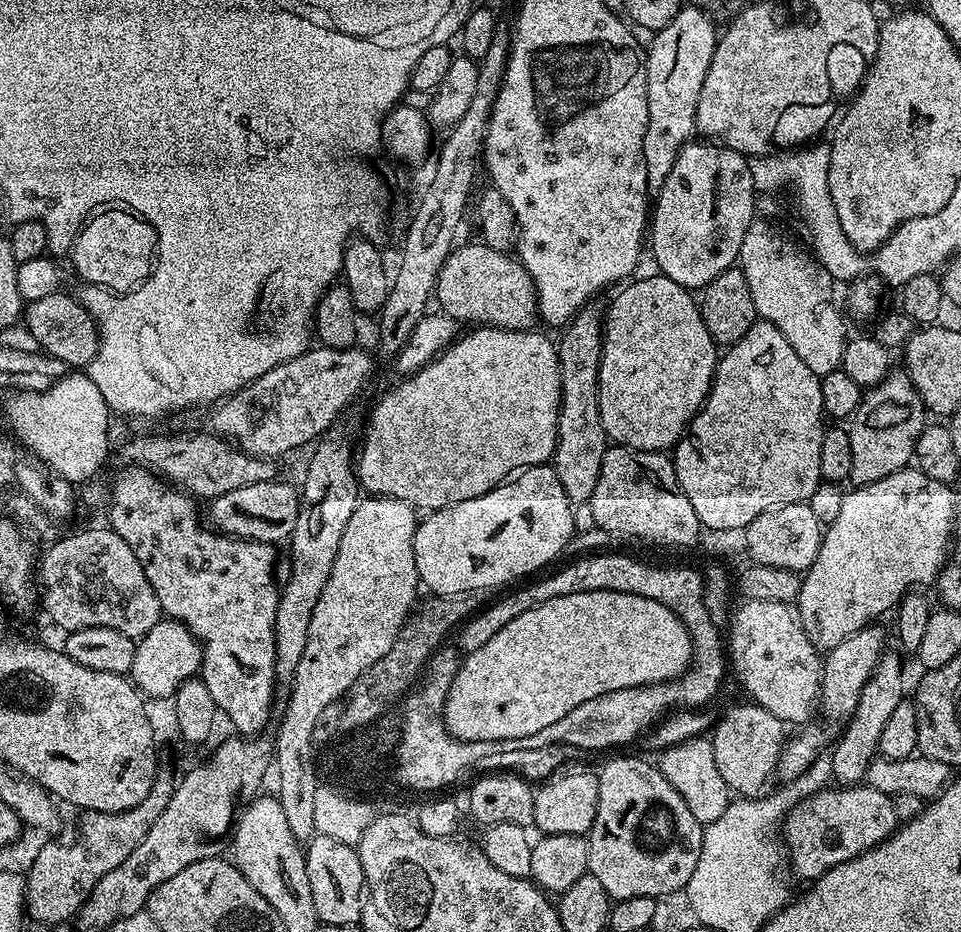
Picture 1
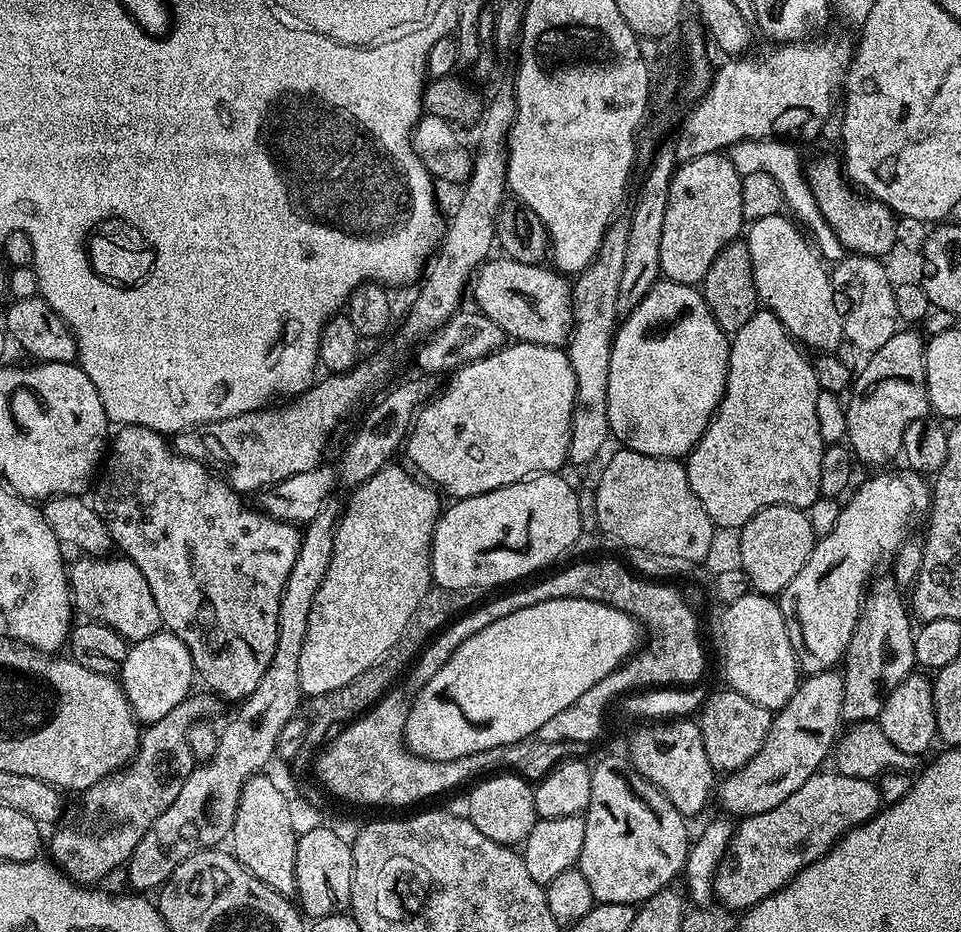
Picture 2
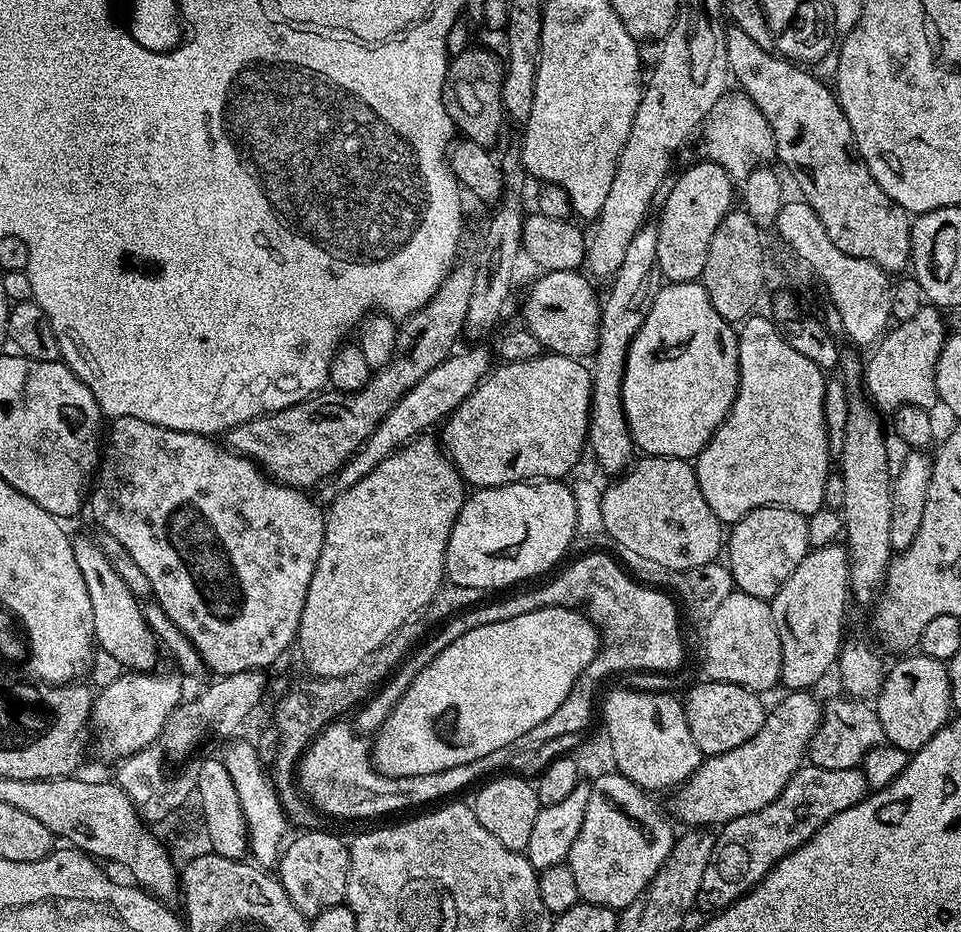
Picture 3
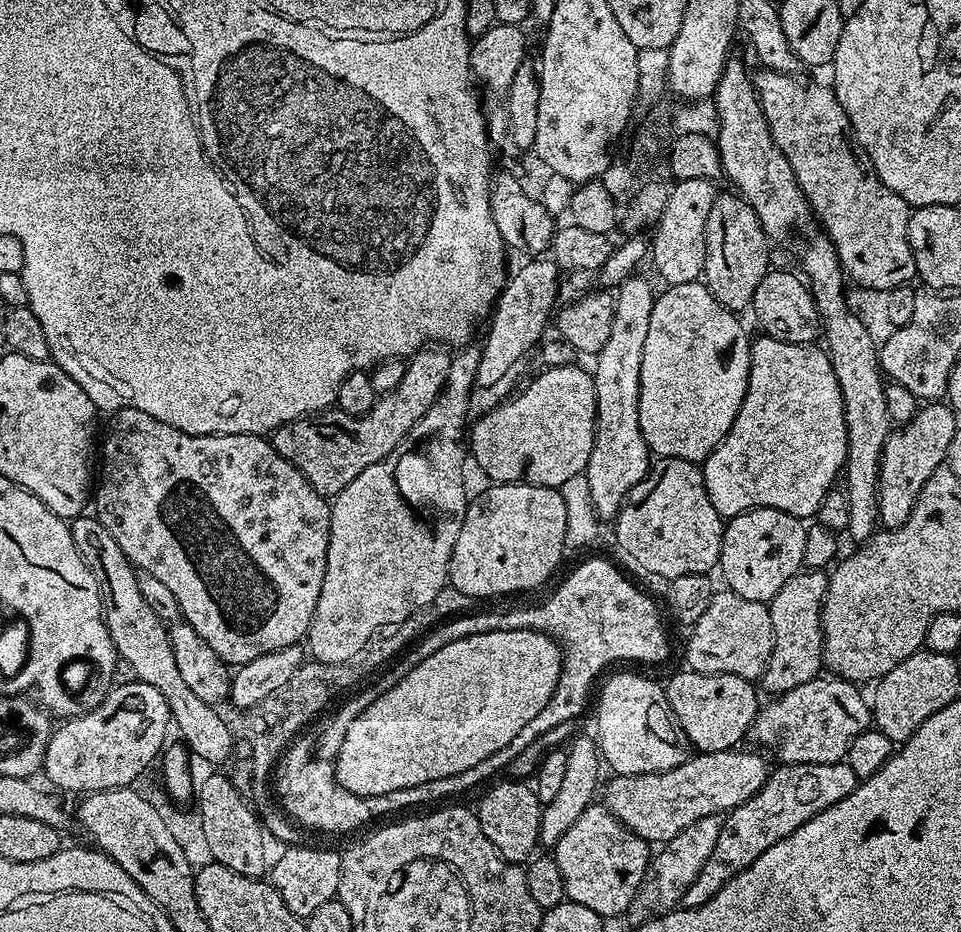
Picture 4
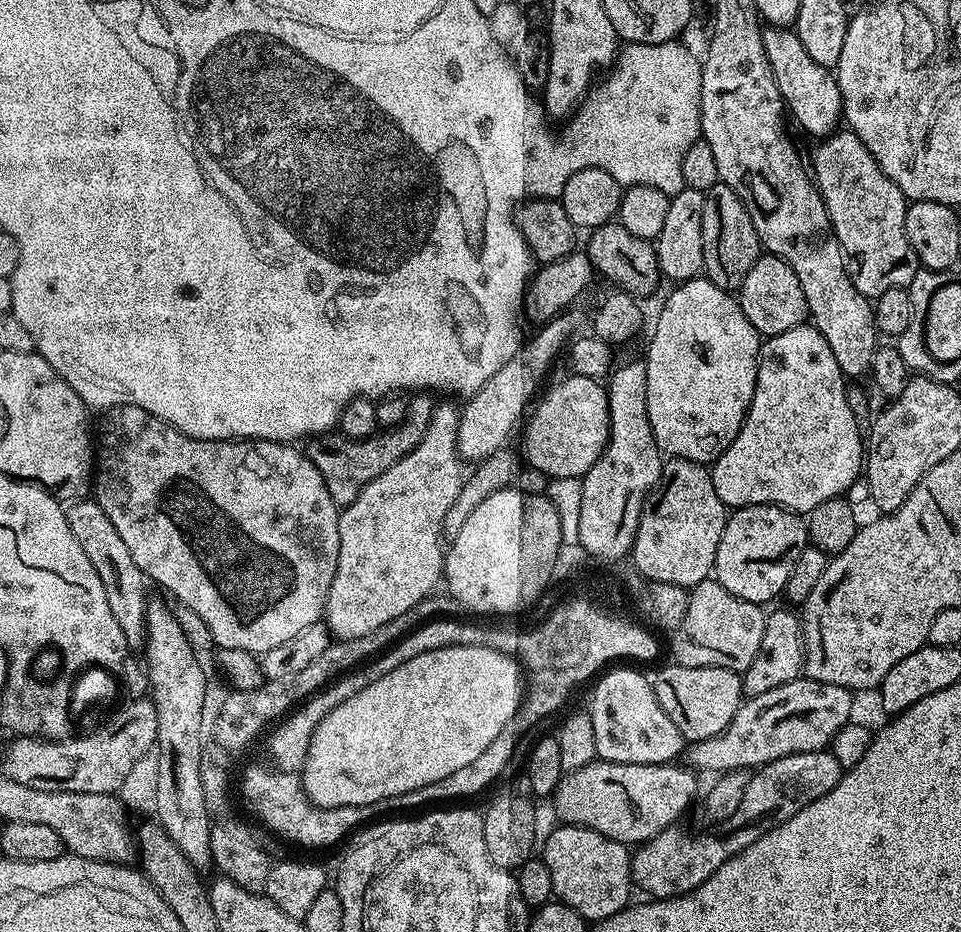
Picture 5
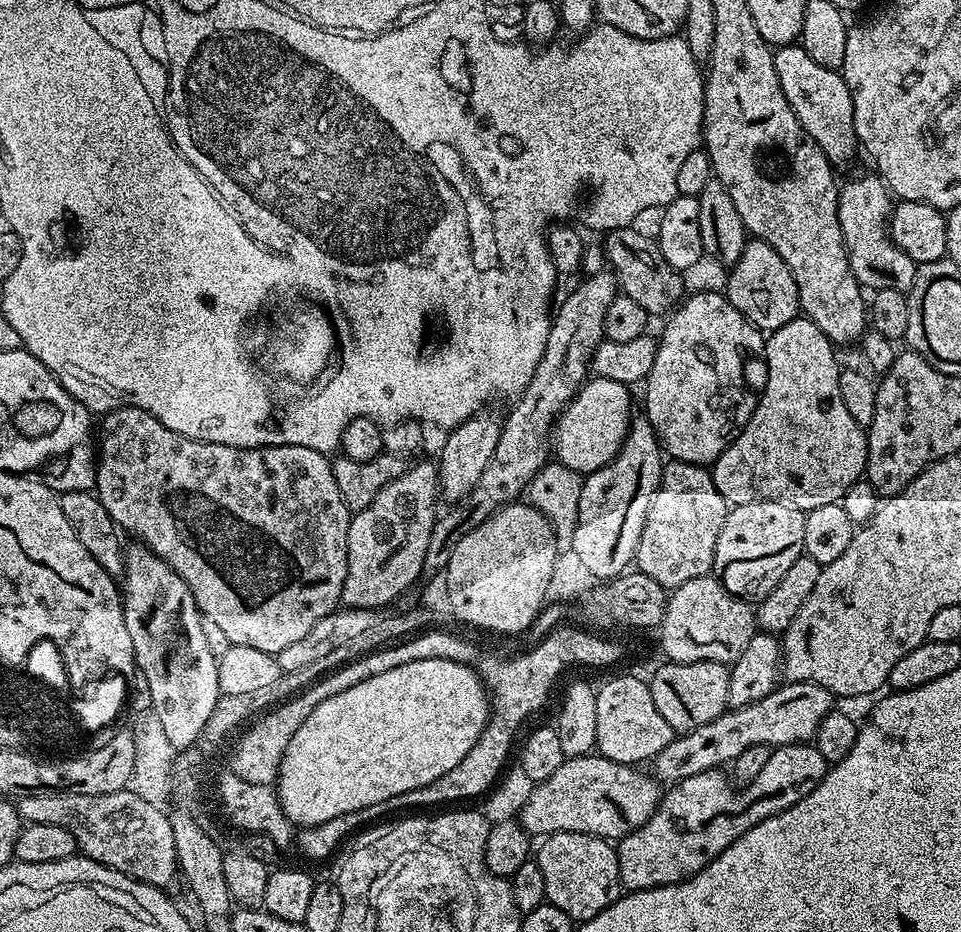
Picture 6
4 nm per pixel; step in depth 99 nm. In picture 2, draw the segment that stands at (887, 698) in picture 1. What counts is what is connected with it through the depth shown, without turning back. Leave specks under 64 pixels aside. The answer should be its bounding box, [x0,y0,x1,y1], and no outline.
[842,575,916,725]

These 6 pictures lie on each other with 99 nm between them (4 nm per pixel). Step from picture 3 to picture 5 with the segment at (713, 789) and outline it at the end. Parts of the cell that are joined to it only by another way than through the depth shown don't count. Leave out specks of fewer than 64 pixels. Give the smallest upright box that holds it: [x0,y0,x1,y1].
[554,758,700,846]

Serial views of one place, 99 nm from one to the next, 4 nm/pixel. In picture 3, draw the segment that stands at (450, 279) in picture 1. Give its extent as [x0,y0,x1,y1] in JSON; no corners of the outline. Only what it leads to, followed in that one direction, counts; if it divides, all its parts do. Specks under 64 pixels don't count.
[523,271,601,357]

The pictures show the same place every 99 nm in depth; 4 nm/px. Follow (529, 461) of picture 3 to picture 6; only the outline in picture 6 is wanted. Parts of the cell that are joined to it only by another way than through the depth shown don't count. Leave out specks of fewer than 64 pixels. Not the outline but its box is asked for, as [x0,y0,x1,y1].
[554,376,632,474]

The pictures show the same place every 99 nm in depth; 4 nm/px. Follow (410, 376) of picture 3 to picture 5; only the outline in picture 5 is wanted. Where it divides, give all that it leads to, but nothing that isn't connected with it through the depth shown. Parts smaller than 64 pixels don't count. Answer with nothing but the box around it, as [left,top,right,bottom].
[306,394,434,510]

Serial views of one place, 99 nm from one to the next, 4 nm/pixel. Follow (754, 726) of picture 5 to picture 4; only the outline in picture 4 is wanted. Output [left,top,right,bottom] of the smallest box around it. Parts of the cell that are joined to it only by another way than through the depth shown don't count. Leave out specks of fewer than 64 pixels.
[750,678,872,764]

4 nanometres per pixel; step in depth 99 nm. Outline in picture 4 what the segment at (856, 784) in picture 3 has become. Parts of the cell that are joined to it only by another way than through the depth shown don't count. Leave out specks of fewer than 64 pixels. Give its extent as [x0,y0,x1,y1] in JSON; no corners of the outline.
[683,762,857,908]

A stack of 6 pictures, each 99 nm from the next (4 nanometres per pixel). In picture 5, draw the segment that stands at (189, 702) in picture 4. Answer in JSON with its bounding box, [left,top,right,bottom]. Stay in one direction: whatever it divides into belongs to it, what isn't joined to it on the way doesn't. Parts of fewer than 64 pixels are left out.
[66,499,150,649]

